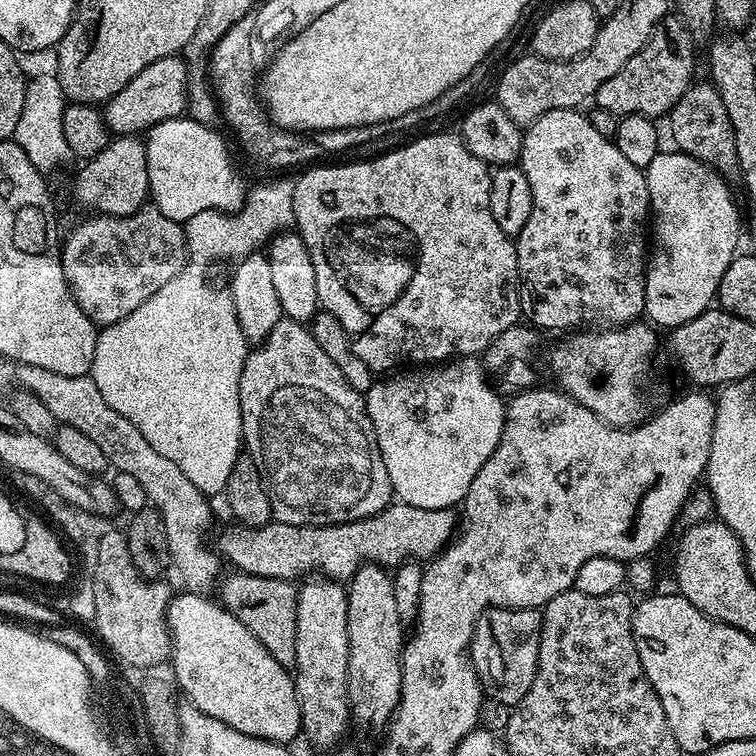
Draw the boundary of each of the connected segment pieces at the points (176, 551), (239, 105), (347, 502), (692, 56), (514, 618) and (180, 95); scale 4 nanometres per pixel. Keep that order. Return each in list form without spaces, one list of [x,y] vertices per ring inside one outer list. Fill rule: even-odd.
[[[23,365],[19,369],[20,380],[25,389],[45,404],[46,409],[60,424],[74,426],[74,430],[82,430],[106,454],[109,465],[116,472],[134,474],[138,482],[142,482],[142,490],[146,490],[149,505],[161,512],[165,522],[168,552],[171,563],[176,564],[180,576],[184,579],[183,587],[197,594],[208,594],[217,587],[221,579],[220,564],[222,560],[211,547],[204,545],[204,528],[212,524],[212,508],[208,505],[209,497],[166,454],[158,454],[146,438],[130,422],[130,418],[122,418],[106,398],[102,398],[102,390],[88,376],[67,376],[54,374],[50,370],[42,370],[38,366]]]
[[[255,12],[246,14],[238,22],[222,34],[220,41],[212,48],[210,57],[210,84],[218,101],[218,116],[226,127],[232,131],[231,139],[240,143],[240,148],[256,164],[264,168],[296,168],[312,166],[321,159],[319,139],[309,138],[288,128],[279,128],[268,115],[258,99],[258,72],[252,69],[252,48],[256,44],[254,38]]]
[[[280,319],[265,340],[249,351],[240,369],[242,444],[247,456],[254,458],[254,466],[258,466],[277,521],[301,525],[350,523],[378,515],[393,503],[392,483],[378,450],[365,397],[342,378],[342,370],[330,362],[330,357],[314,342],[305,325]]]
[[[679,15],[665,16],[660,21],[659,28],[646,42],[646,46],[642,46],[642,50],[638,50],[638,54],[634,54],[634,58],[630,58],[630,62],[626,62],[626,66],[622,66],[622,70],[618,70],[618,74],[614,74],[614,78],[609,78],[607,82],[602,82],[602,86],[598,86],[594,97],[595,107],[610,110],[617,118],[621,116],[660,118],[671,112],[672,107],[678,102],[678,98],[682,98],[682,94],[686,94],[688,87],[694,83],[695,76],[692,75],[696,72],[696,48],[692,45],[692,40],[694,40],[693,33],[689,32]]]
[[[489,608],[476,620],[470,659],[489,701],[515,706],[530,690],[538,666],[542,616],[534,608]]]
[[[183,55],[158,58],[158,62],[150,62],[138,78],[126,82],[118,94],[114,94],[103,105],[104,121],[108,124],[109,133],[116,136],[135,136],[147,133],[158,122],[166,122],[175,116],[185,115],[190,99],[190,77],[188,64]]]

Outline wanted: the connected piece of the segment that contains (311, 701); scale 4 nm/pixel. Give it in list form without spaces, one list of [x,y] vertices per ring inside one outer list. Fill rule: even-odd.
[[[325,576],[307,577],[297,589],[296,697],[300,711],[300,730],[316,748],[335,749],[344,731],[350,728],[348,710],[348,654],[345,587]]]

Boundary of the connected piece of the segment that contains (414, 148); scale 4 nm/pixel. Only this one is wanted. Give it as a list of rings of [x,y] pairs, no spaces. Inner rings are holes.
[[[455,131],[436,132],[433,136],[420,136],[385,156],[373,160],[360,160],[357,164],[332,164],[329,168],[312,166],[299,173],[294,180],[294,228],[299,232],[306,250],[310,250],[310,262],[314,262],[314,278],[320,299],[320,308],[334,314],[342,322],[342,330],[352,343],[354,354],[366,362],[373,373],[384,374],[409,360],[412,366],[428,366],[433,362],[448,362],[453,358],[472,358],[482,354],[486,346],[502,330],[510,330],[521,319],[520,290],[516,271],[516,246],[513,237],[502,234],[494,214],[490,214],[490,186],[492,172],[483,164]]]

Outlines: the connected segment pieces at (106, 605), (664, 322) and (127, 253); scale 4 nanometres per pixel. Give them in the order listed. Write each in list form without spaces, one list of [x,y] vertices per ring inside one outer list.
[[[113,530],[103,535],[101,540],[94,544],[94,550],[96,550],[96,569],[90,572],[90,577],[93,580],[94,595],[97,598],[97,606],[94,607],[96,616],[94,626],[97,634],[100,635],[99,643],[109,653],[112,651],[122,663],[132,668],[167,665],[172,655],[172,630],[168,626],[168,603],[172,601],[173,589],[168,589],[163,584],[163,579],[148,579],[135,568],[123,531]]]
[[[660,152],[646,175],[650,255],[644,274],[643,315],[657,329],[671,330],[713,307],[722,274],[737,255],[740,240],[742,244],[742,208],[738,200],[736,205],[725,177],[684,152]]]
[[[145,206],[132,216],[92,214],[63,237],[60,261],[68,289],[93,324],[103,326],[126,318],[184,269],[184,224],[168,216],[155,206]]]

